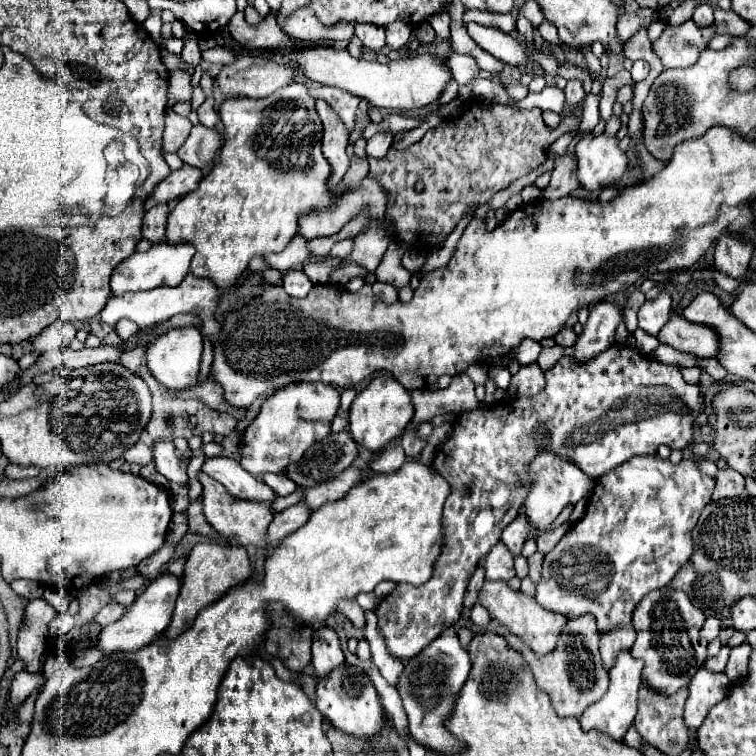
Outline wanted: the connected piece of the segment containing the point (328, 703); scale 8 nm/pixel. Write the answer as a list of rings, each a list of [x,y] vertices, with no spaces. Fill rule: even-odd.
[[[343,663],[341,667],[333,669],[325,679],[317,679],[315,685],[315,693],[317,693],[317,709],[341,731],[349,733],[349,735],[363,735],[363,737],[373,737],[375,733],[381,731],[383,723],[385,723],[385,711],[381,705],[381,699],[369,679],[369,675],[353,665]]]

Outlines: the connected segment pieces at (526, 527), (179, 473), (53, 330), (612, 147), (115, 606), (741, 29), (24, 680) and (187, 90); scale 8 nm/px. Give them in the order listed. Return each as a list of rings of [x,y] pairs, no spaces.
[[[517,515],[517,517],[513,519],[513,523],[505,527],[501,541],[509,547],[509,551],[511,551],[513,555],[519,555],[521,549],[523,549],[523,543],[527,541],[527,537],[529,537],[531,531],[537,531],[537,533],[539,533],[541,529],[537,529],[535,525],[531,525],[525,515]]]
[[[159,439],[153,445],[153,461],[157,471],[173,483],[189,485],[185,453],[181,453],[169,439]]]
[[[55,321],[45,327],[37,337],[33,337],[33,347],[37,353],[47,353],[51,349],[59,349],[65,337],[75,339],[75,325],[69,321]]]
[[[605,133],[583,135],[575,145],[575,155],[579,159],[577,177],[591,193],[615,185],[627,169],[627,155],[621,151],[619,139]]]
[[[113,601],[113,603],[105,605],[105,607],[95,615],[95,619],[93,619],[93,621],[95,621],[95,623],[99,623],[101,627],[105,627],[105,625],[109,625],[109,623],[113,623],[113,621],[119,621],[123,613],[125,613],[125,607]]]
[[[715,9],[715,29],[719,35],[723,33],[729,33],[729,35],[739,35],[743,37],[747,31],[749,31],[749,23],[747,21],[741,21],[741,17],[737,17],[737,13],[733,11],[723,11],[723,9]]]
[[[41,669],[35,673],[29,671],[17,673],[11,683],[11,707],[19,707],[29,697],[29,693],[43,687],[45,681],[47,681],[47,673]]]
[[[171,71],[169,73],[169,107],[173,107],[179,101],[191,101],[193,97],[193,85],[191,75],[183,71]]]

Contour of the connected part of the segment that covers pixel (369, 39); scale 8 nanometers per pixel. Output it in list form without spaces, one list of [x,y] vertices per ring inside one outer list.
[[[357,23],[355,25],[355,37],[359,37],[363,47],[371,49],[371,51],[381,51],[387,45],[385,27],[377,27],[373,23]]]

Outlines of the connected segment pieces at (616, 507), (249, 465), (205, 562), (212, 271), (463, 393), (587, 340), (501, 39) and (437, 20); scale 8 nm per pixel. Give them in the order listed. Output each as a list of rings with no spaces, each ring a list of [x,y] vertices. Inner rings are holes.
[[[641,455],[625,461],[623,465],[617,465],[597,479],[587,503],[585,517],[571,525],[557,547],[545,555],[543,577],[537,583],[535,595],[541,607],[565,617],[593,613],[599,631],[619,623],[629,623],[637,601],[641,601],[649,589],[669,585],[675,573],[691,559],[695,551],[691,529],[695,527],[701,509],[709,503],[715,489],[715,479],[701,473],[699,461],[701,459],[685,457],[679,465],[673,465],[669,459],[661,459],[659,455]]]
[[[295,383],[283,387],[263,403],[257,419],[243,431],[241,467],[253,475],[263,473],[283,475],[285,469],[293,461],[301,459],[301,455],[315,441],[321,441],[329,435],[337,407],[339,391],[335,387],[321,383]]]
[[[217,543],[195,545],[187,563],[185,563],[183,587],[181,587],[181,593],[179,593],[179,599],[177,599],[177,605],[175,605],[173,621],[167,627],[165,635],[169,639],[175,639],[183,631],[187,631],[193,625],[197,613],[203,607],[219,601],[229,589],[243,585],[251,575],[253,575],[253,569],[251,569],[251,561],[247,557],[245,547],[223,547],[223,545],[217,545]]]
[[[303,83],[277,89],[263,99],[229,97],[221,103],[219,117],[225,125],[219,161],[211,173],[201,179],[197,189],[175,205],[167,221],[167,243],[191,243],[195,247],[191,273],[211,277],[217,287],[225,291],[235,285],[251,257],[283,251],[297,235],[297,217],[329,205],[333,191],[327,187],[329,163],[321,153],[321,119],[315,111],[315,99]]]
[[[465,373],[455,375],[451,385],[443,391],[417,389],[411,393],[411,397],[415,405],[413,427],[419,427],[419,423],[431,421],[435,415],[449,413],[453,409],[455,413],[463,413],[463,411],[473,411],[479,407],[479,401],[475,397],[475,385]]]
[[[597,303],[591,307],[589,319],[573,345],[577,363],[589,361],[615,343],[615,327],[623,321],[621,309],[613,303]]]
[[[475,21],[465,23],[465,29],[469,33],[469,37],[487,53],[491,53],[493,57],[501,59],[507,65],[527,65],[531,61],[531,55],[527,53],[527,49],[521,45],[519,39],[503,33],[497,27],[489,27],[489,25],[481,25]]]
[[[439,11],[437,15],[431,15],[429,19],[431,19],[429,25],[435,29],[435,33],[441,39],[445,39],[447,43],[451,43],[451,31],[449,31],[449,15],[447,15],[447,11]]]

